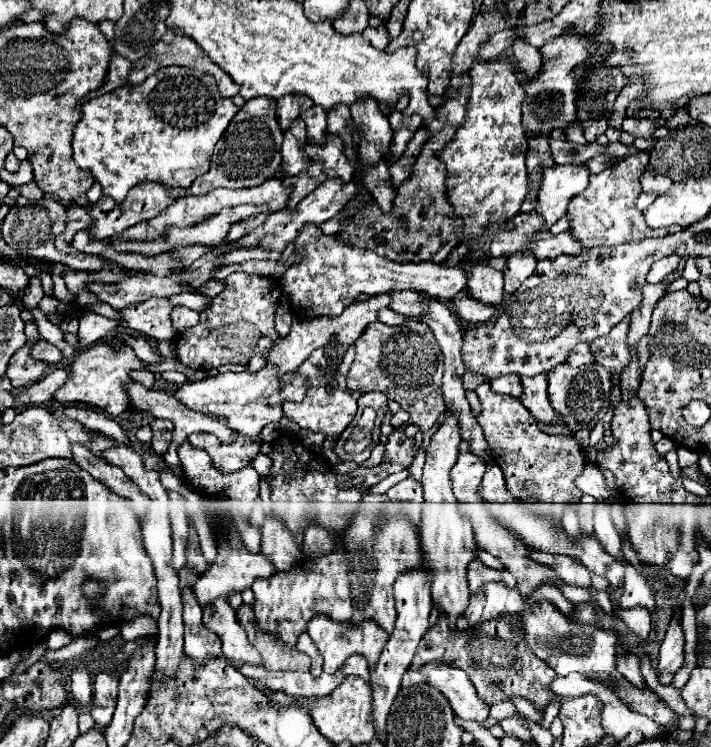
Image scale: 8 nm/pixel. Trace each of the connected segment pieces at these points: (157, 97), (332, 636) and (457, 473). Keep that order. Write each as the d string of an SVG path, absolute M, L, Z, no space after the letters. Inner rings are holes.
M166 66L138 86L122 86L110 94L90 98L82 106L82 120L72 138L74 160L80 168L88 168L94 180L100 182L102 194L116 202L124 202L128 190L140 182L164 182L188 188L198 176L208 172L214 146L238 110L230 98L220 96L212 76L190 68Z
M322 614L320 616L314 616L310 622L308 622L308 634L312 638L312 642L316 644L316 648L320 650L322 658L324 658L324 672L326 674L334 674L348 656L352 654L362 654L368 658L370 666L372 662L376 662L376 658L380 656L384 644L388 642L390 634L384 632L380 626L376 626L374 622L360 622L360 624L348 624L348 622L332 622L330 618L324 618Z
M460 454L456 466L450 470L450 480L454 486L454 496L458 502L480 502L478 496L480 480L484 476L484 460L476 458L474 454Z

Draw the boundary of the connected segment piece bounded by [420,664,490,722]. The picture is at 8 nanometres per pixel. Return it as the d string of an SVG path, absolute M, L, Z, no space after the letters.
M426 664L420 668L420 674L426 676L430 686L438 688L448 698L458 718L476 722L484 722L488 718L490 706L478 698L476 688L464 670L448 664Z

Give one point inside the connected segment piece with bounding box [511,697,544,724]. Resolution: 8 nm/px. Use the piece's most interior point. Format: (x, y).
(525, 707)

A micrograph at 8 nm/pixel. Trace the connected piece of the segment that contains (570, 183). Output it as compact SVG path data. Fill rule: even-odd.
M586 166L544 168L538 204L534 208L534 212L538 212L544 218L542 230L550 230L550 226L566 214L568 200L574 194L584 192L584 188L588 186L588 176L590 172Z

